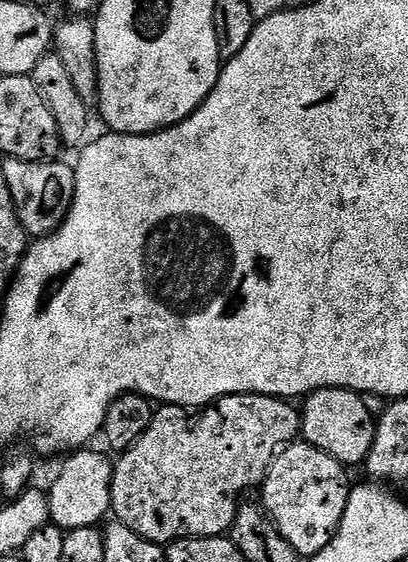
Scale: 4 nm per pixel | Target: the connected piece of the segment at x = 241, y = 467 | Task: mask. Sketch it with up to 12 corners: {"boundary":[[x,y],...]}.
{"boundary":[[163,405],[114,462],[144,540],[217,538],[299,437],[297,405]]}

